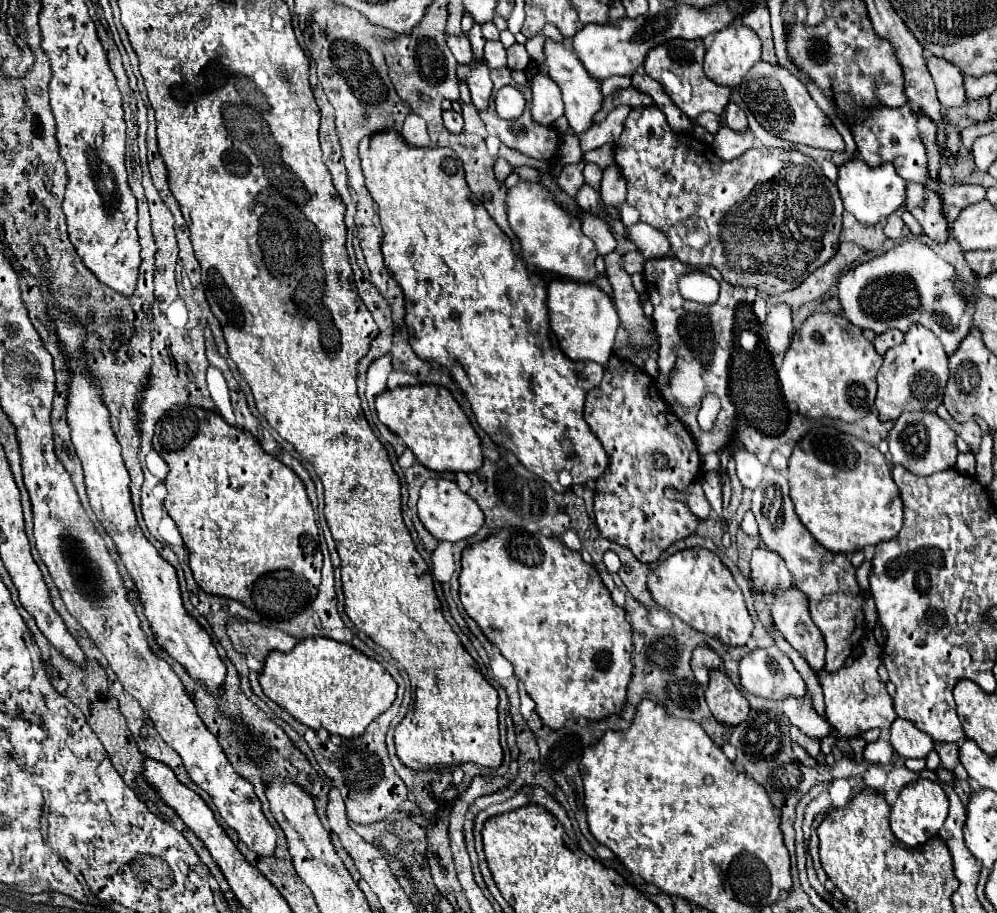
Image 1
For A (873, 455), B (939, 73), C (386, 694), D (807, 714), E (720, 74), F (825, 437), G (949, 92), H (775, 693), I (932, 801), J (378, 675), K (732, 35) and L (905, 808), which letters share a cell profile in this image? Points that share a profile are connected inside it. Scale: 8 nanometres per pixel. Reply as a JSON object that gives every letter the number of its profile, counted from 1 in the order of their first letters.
{"A":1,"B":2,"C":3,"D":4,"E":5,"F":1,"G":2,"H":6,"I":7,"J":3,"K":5,"L":7}

